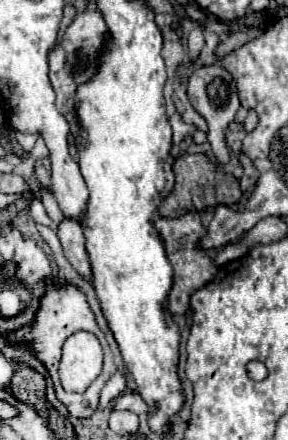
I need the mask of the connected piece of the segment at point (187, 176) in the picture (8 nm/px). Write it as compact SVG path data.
M181 154L173 162L173 172L175 172L175 186L171 194L163 198L157 210L165 218L177 218L193 210L215 208L217 204L231 206L231 204L237 204L241 198L239 182L231 174L225 174L223 170L215 168L205 154Z

